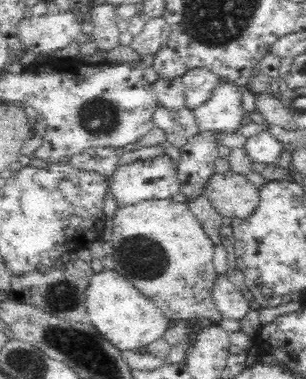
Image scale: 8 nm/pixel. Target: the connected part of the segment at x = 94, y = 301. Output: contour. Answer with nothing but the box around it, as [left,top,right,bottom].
[86,270,172,351]

